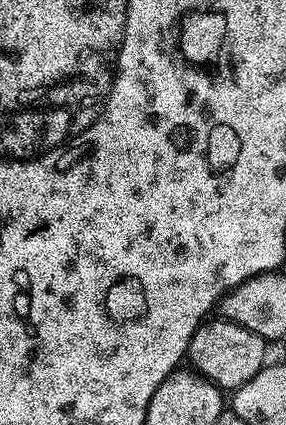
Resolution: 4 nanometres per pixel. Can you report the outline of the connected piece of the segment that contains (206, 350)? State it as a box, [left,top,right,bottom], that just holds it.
[188,318,267,390]

